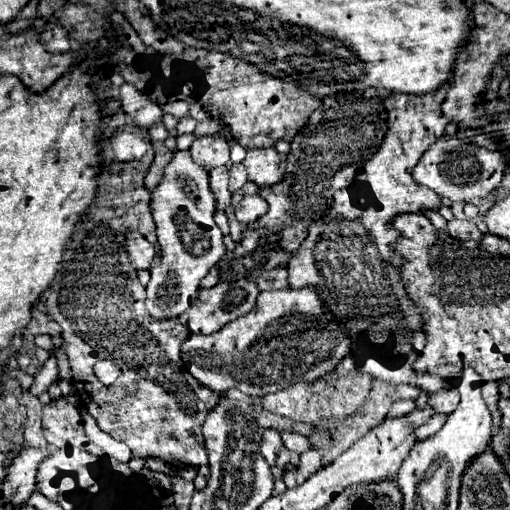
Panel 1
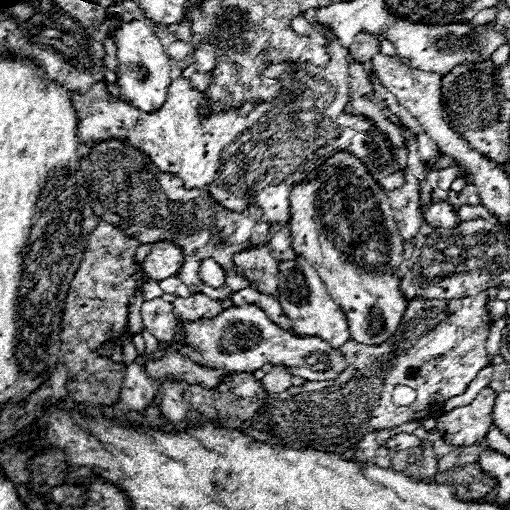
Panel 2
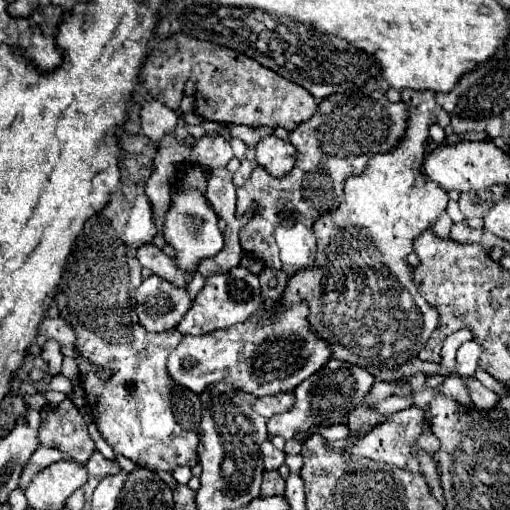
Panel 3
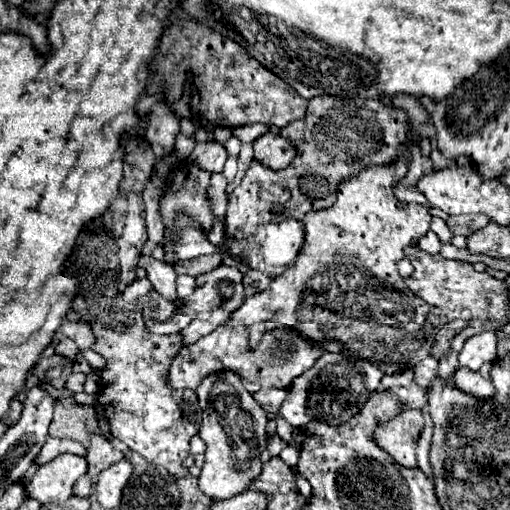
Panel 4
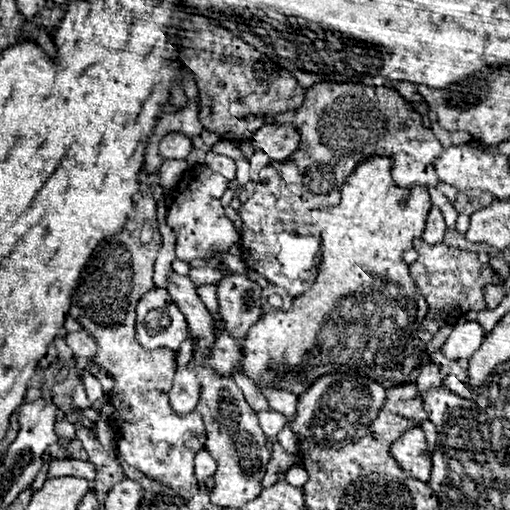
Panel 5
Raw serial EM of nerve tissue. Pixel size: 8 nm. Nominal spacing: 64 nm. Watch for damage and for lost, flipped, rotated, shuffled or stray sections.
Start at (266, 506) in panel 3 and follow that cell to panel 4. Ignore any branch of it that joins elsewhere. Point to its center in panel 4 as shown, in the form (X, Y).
(246, 507)

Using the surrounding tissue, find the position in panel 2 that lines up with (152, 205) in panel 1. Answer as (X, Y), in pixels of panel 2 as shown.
(222, 376)

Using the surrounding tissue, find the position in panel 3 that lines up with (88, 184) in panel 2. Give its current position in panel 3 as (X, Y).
(357, 92)

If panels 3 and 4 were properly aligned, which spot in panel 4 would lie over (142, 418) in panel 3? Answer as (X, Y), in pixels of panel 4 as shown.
(147, 411)

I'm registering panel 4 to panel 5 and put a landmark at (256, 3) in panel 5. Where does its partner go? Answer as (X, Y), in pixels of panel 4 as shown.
(259, 11)

